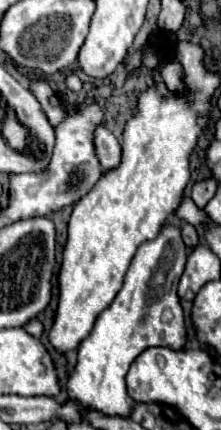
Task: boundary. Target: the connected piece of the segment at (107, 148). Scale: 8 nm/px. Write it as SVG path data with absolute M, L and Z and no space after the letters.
M98 126L94 144L96 144L96 156L102 164L102 170L114 170L120 164L122 148L118 140L112 136L112 132L108 132L104 126Z

